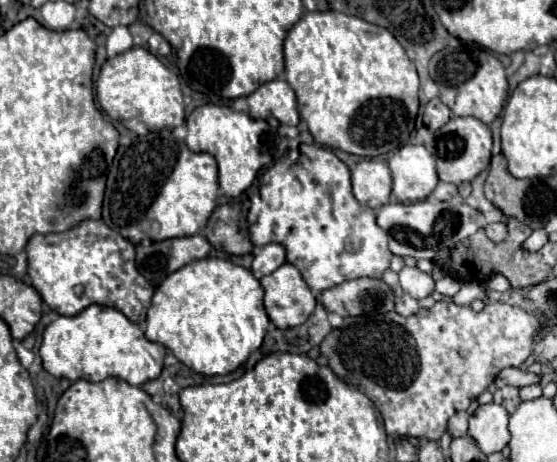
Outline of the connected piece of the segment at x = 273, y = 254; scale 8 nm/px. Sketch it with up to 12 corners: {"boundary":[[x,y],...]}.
{"boundary":[[267,244],[253,254],[249,272],[261,280],[285,264],[285,250]]}

